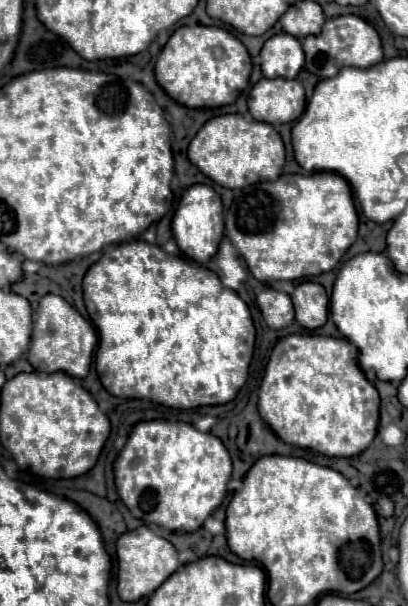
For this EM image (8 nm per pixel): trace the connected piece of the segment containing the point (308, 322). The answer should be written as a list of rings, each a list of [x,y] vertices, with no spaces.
[[[299,283],[291,295],[295,305],[295,321],[305,329],[319,329],[327,321],[329,297],[319,283]]]

